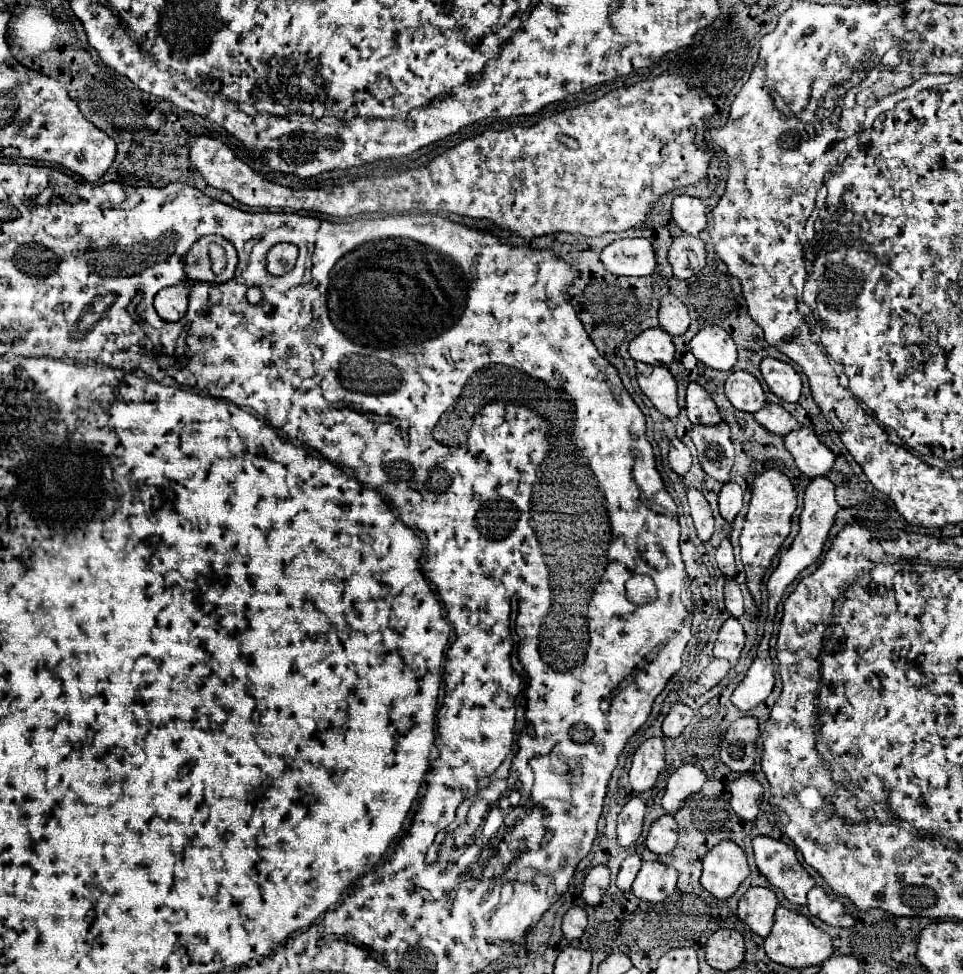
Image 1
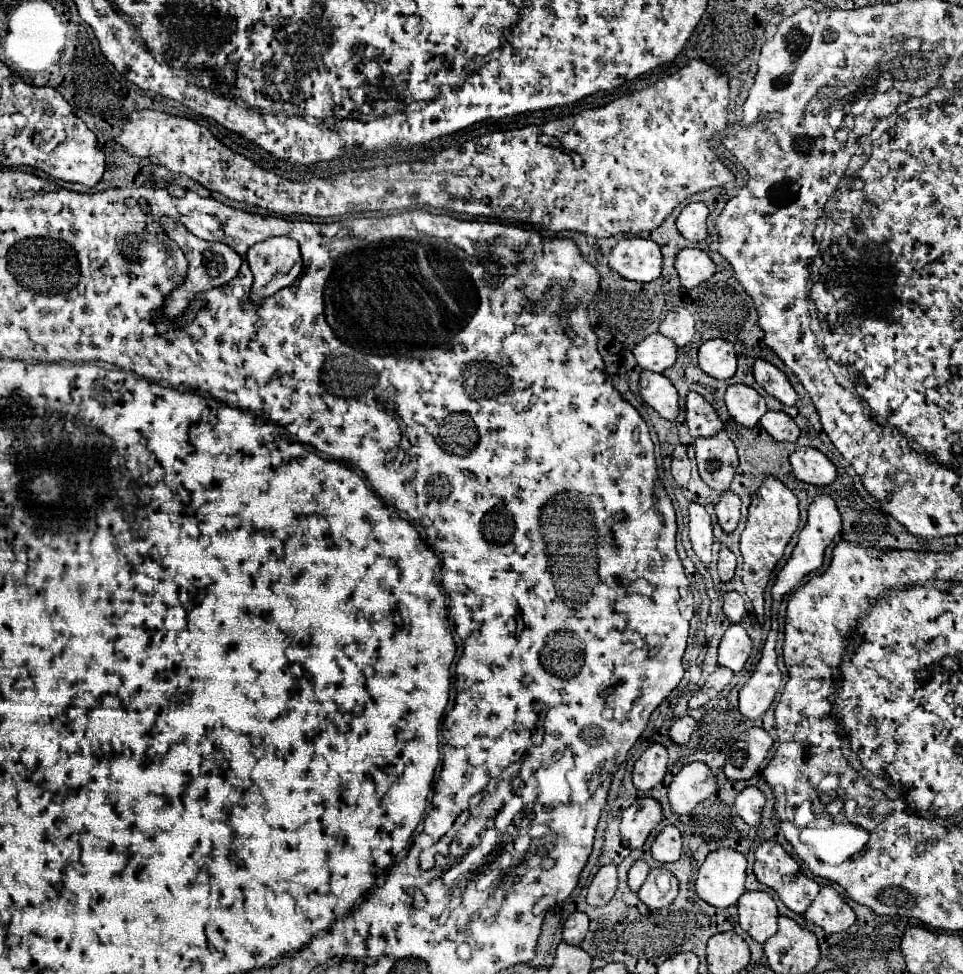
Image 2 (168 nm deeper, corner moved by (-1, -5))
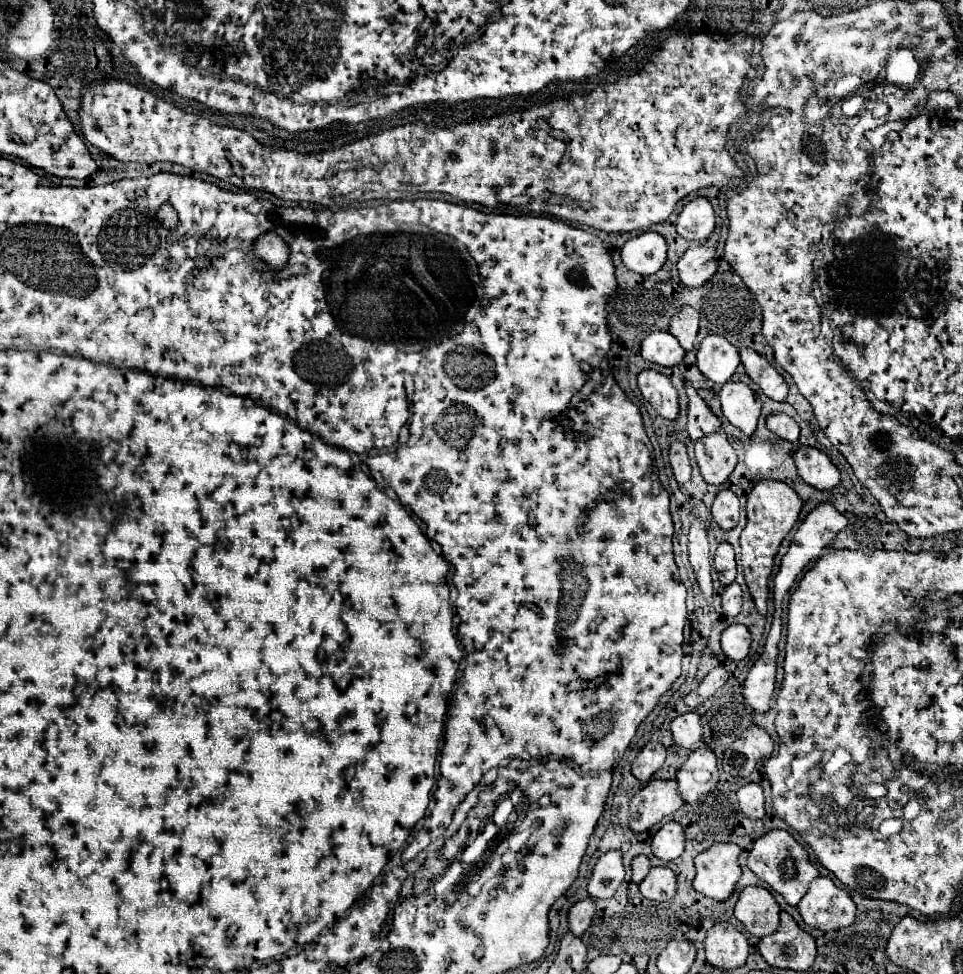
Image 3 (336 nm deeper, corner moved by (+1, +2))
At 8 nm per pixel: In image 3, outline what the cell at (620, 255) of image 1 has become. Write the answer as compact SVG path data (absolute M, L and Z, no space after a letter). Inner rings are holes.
M654 231L638 233L624 243L624 247L620 249L620 257L628 269L640 275L652 275L666 261L666 241L660 233Z

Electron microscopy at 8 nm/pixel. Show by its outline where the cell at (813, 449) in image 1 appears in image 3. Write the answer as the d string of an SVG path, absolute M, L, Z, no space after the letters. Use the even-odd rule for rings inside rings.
M800 447L796 451L796 469L798 475L816 489L832 489L840 483L840 471L836 465L816 447Z

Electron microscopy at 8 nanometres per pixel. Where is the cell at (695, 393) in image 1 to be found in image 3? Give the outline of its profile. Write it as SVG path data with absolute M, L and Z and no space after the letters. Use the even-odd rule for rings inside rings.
M692 385L686 387L688 393L688 425L686 431L690 439L700 439L720 429L720 419L712 413L712 409L704 403L704 399L696 393Z

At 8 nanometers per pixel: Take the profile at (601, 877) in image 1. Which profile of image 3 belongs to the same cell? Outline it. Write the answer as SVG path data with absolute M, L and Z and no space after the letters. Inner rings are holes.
M622 851L604 853L594 865L592 877L588 881L588 895L592 899L608 899L624 881Z

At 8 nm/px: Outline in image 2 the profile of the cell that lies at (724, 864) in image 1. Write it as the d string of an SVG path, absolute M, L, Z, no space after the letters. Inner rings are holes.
M738 850L710 852L696 876L696 894L710 906L728 908L744 892L746 858Z

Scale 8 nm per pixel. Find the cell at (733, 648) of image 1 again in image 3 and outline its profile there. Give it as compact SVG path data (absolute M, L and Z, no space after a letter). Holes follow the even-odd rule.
M730 625L722 631L722 651L728 659L740 661L748 655L750 649L750 633L744 625Z

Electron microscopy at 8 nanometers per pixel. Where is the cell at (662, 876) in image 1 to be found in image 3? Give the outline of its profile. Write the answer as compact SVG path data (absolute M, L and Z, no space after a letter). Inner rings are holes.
M652 867L640 883L640 893L652 901L668 901L676 893L676 877L670 867Z

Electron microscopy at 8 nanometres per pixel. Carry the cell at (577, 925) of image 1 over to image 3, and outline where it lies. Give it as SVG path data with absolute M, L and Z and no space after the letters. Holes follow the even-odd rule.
M592 899L578 901L576 905L572 905L570 911L568 911L568 927L570 927L570 931L576 937L580 937L588 929L594 913L596 913L596 907L594 907Z

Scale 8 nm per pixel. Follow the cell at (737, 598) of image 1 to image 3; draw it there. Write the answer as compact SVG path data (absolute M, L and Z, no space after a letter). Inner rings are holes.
M730 583L722 593L722 609L728 617L734 617L740 613L740 605L742 605L742 589L738 583Z

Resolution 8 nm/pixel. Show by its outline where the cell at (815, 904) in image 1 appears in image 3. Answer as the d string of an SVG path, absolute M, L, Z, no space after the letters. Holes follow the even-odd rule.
M818 877L810 883L808 893L798 903L798 911L806 925L822 931L848 927L856 917L852 897L836 887L830 877Z

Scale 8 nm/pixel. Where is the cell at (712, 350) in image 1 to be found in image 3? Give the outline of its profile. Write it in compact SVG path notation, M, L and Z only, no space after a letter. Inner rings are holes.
M708 335L698 347L698 369L710 381L724 385L740 365L738 349L722 335Z

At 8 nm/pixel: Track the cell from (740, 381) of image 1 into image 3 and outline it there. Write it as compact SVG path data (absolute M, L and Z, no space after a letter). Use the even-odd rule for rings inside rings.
M728 381L720 391L724 417L742 433L752 435L760 417L760 401L744 383Z

